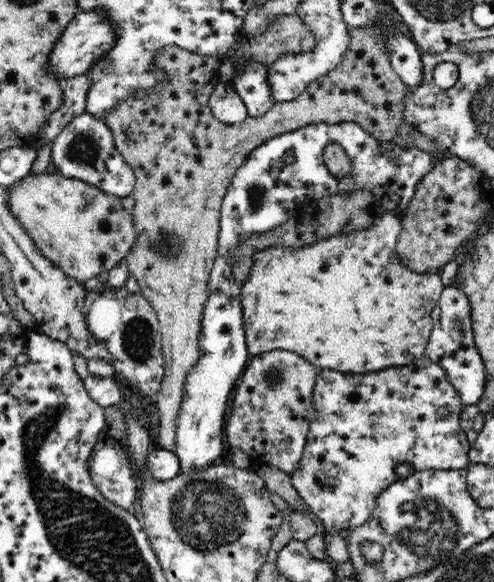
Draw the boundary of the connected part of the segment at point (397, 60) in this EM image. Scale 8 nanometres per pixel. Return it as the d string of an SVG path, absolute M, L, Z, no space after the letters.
M401 33L391 37L392 68L408 87L423 83L421 49L411 37Z

